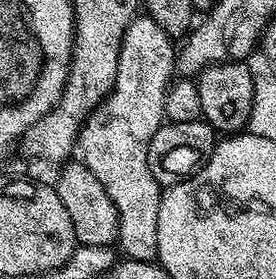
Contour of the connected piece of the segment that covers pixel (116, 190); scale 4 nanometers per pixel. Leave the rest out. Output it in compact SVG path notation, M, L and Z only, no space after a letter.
M136 16L131 21L129 28L123 37L121 44L121 56L117 62L117 76L115 77L115 86L107 94L107 99L95 109L95 111L87 117L87 121L83 124L83 129L79 132L78 149L81 151L81 161L89 168L89 172L93 172L93 176L97 176L97 180L105 188L105 192L109 196L109 200L113 200L113 204L117 208L117 216L119 217L119 241L118 249L124 250L124 255L133 260L141 260L142 262L153 262L159 257L157 252L157 212L159 211L159 200L161 197L161 187L158 180L153 176L153 172L149 172L149 144L153 140L153 136L157 132L157 128L162 126L165 119L163 117L163 105L165 104L165 96L167 89L171 87L173 79L176 77L176 43L161 28L161 24L157 24L157 20L146 16Z

